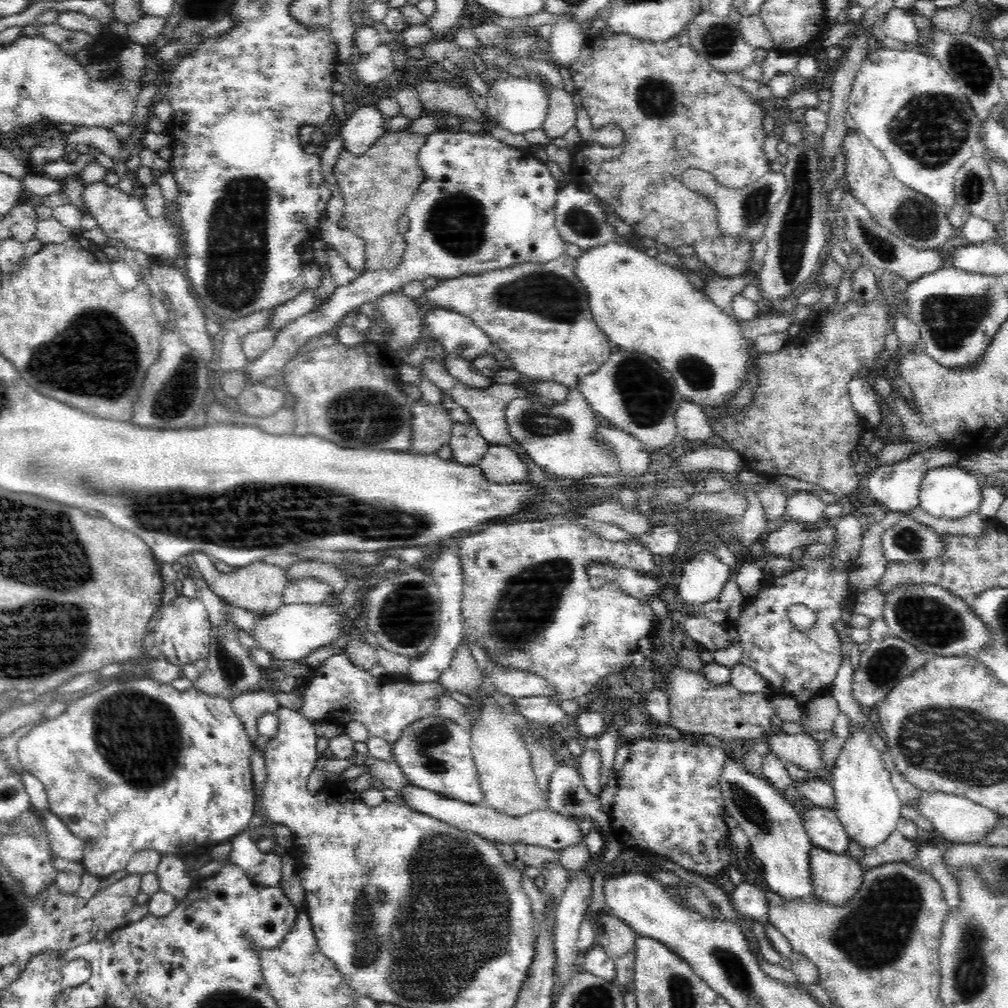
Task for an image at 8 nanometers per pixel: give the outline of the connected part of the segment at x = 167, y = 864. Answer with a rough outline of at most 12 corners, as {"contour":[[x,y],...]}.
{"contour":[[162,856],[160,890],[182,900],[194,886],[184,857]]}

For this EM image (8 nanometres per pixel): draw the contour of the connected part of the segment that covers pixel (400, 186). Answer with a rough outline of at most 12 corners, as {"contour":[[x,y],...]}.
{"contour":[[384,132],[332,172],[365,270],[403,262],[398,222],[425,180],[427,136]]}

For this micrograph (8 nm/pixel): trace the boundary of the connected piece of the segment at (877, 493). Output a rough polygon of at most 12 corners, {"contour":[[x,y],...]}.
{"contour":[[930,448],[879,466],[868,475],[877,506],[908,512],[919,506],[931,469],[957,465],[951,448]]}

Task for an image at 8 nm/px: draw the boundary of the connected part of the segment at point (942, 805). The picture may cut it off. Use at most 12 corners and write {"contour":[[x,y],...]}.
{"contour":[[923,791],[914,804],[948,842],[982,843],[998,814]]}

